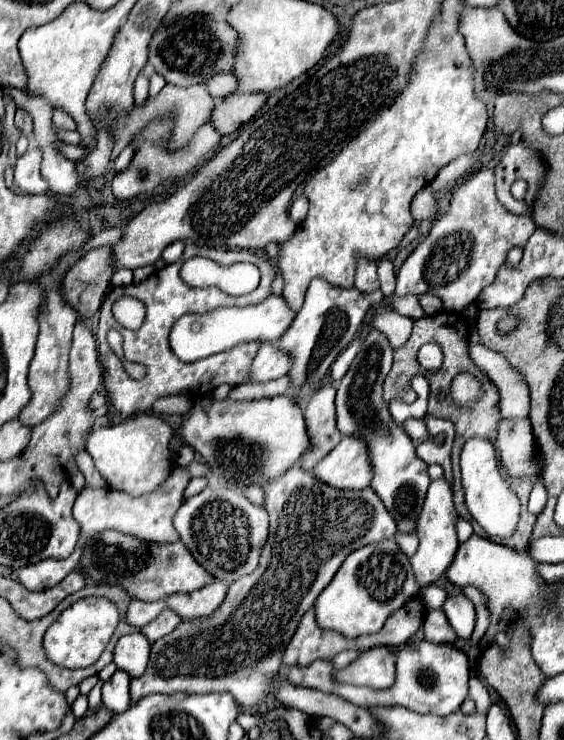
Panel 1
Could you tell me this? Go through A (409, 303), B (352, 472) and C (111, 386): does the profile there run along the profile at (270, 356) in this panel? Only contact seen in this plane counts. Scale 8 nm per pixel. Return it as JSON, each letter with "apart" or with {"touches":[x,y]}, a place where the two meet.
{"A":"apart","B":"apart","C":{"touches":[252,361]}}

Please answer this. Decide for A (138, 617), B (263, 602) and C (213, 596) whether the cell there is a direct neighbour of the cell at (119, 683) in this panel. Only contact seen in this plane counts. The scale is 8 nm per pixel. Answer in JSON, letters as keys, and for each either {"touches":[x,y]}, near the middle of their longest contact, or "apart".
{"A":"apart","B":{"touches":[129,690]},"C":"apart"}

